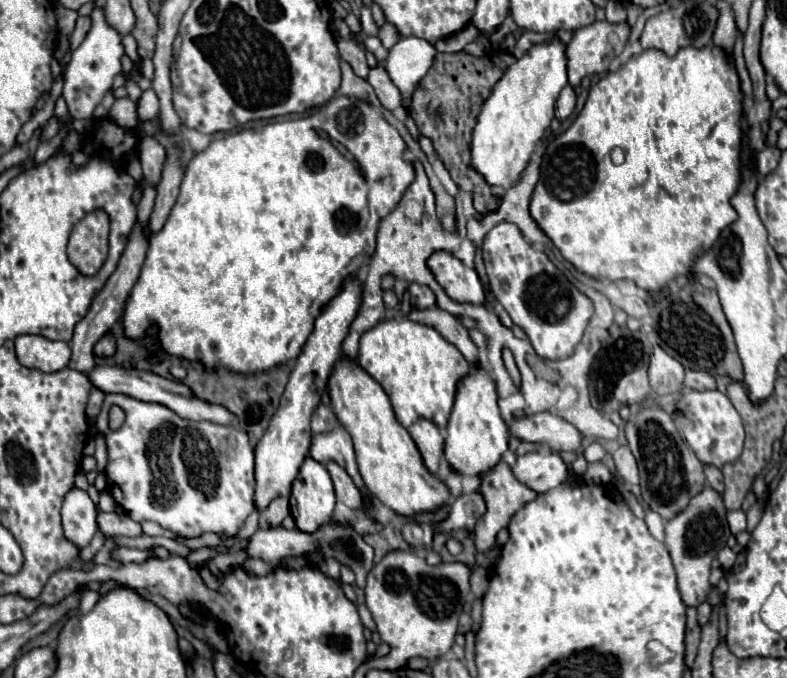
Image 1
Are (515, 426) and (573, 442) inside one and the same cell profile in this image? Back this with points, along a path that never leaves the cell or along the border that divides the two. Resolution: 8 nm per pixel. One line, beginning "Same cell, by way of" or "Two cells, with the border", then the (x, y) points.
Same cell, by way of (541, 433)

